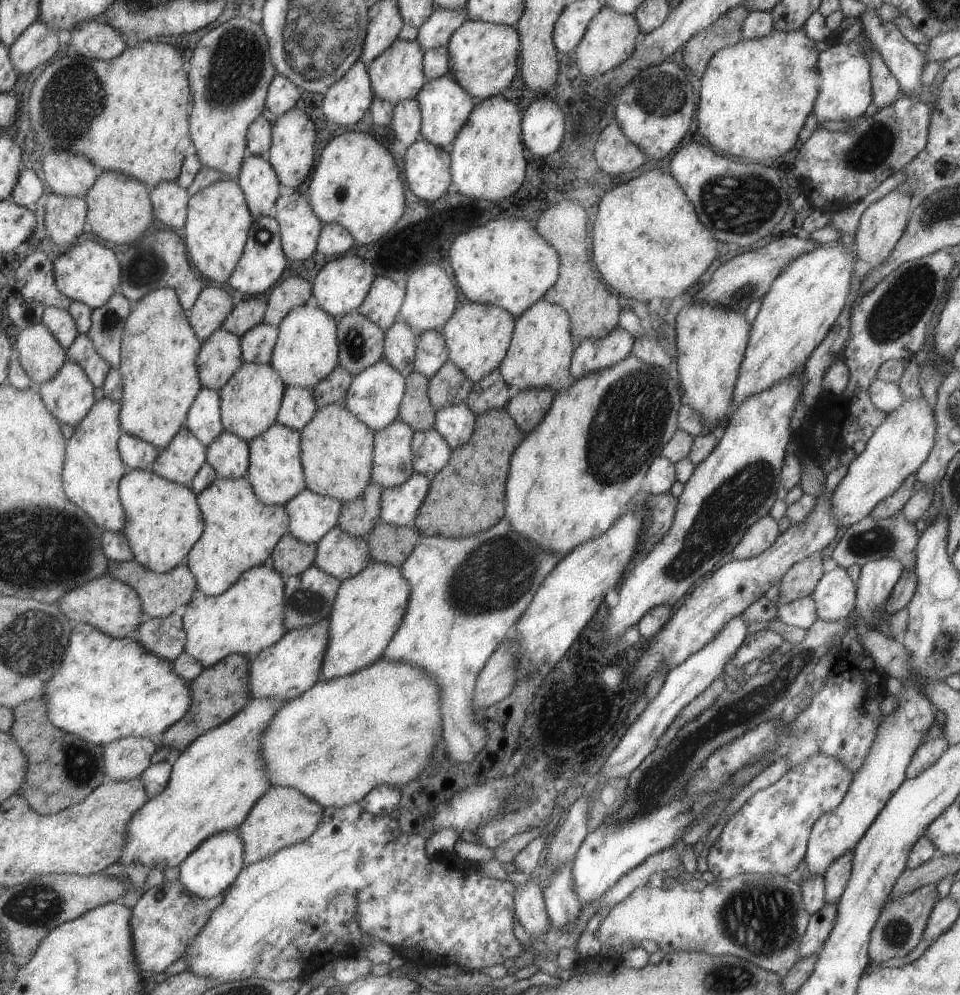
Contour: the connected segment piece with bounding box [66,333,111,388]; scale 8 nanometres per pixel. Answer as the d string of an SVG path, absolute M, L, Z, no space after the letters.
M79 333L75 341L66 349L67 358L77 362L96 387L103 386L111 364L102 358L88 333Z

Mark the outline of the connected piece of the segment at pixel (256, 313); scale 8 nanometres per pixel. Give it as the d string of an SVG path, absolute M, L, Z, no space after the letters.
M244 298L226 317L221 328L241 337L247 330L264 321L267 302L262 298Z

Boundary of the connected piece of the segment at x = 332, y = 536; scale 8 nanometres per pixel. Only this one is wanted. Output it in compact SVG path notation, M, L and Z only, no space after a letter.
M337 524L317 542L315 565L342 582L369 565L369 550L368 537L349 535Z

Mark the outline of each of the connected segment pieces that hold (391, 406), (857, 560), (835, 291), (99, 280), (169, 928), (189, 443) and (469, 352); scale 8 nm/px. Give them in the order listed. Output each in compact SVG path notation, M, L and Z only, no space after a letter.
M386 359L370 365L365 371L353 376L349 386L345 405L348 410L357 416L367 427L375 431L386 428L399 418L399 408L405 395L407 380Z
M904 511L897 512L890 518L877 519L871 515L865 516L860 522L849 526L831 558L837 562L838 567L847 569L849 566L863 567L873 560L891 558L901 562L906 569L915 570L917 561L917 544L919 541L916 525L906 518Z
M840 242L820 244L811 253L796 257L778 275L763 298L757 317L751 323L747 349L733 392L733 404L740 406L749 396L772 388L788 377L801 374L812 351L826 338L834 321L848 302L848 294L852 286L852 271L856 261L855 252L848 253Z
M84 240L74 243L70 250L62 254L53 255L53 271L58 290L72 301L83 302L93 309L106 304L114 293L119 292L121 283L121 264L117 259L117 252L112 252L110 248L112 246L102 240Z
M166 878L161 884L143 891L140 900L131 909L130 926L135 955L144 974L165 972L168 966L185 956L211 914L223 903L225 894L203 899L184 889L180 879L170 881Z
M186 426L180 429L180 432L172 438L170 444L167 444L165 449L159 451L159 455L156 457L152 470L171 480L175 483L182 483L186 486L191 486L192 479L196 476L196 473L202 468L202 465L207 462L207 447L202 444L201 440L198 440L192 431Z
M464 300L441 328L447 338L449 359L473 382L482 380L489 372L499 368L506 356L515 329L515 316L504 308Z

